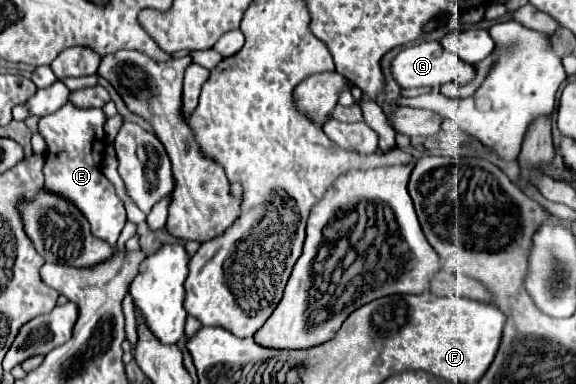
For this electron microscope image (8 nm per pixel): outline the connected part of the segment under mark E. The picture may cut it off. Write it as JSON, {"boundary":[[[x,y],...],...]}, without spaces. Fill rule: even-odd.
{"boundary":[[[68,101],[56,113],[38,121],[38,133],[46,141],[46,163],[42,169],[44,189],[52,195],[64,197],[80,209],[90,223],[92,235],[116,247],[118,235],[126,223],[126,211],[114,185],[102,175],[104,123],[106,117],[102,109],[80,109]]]}

